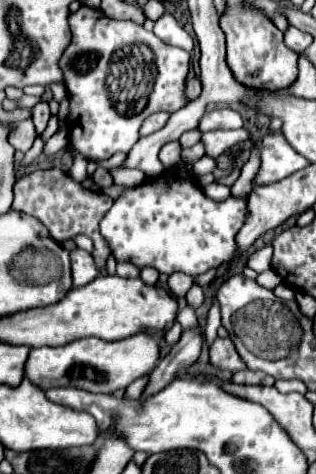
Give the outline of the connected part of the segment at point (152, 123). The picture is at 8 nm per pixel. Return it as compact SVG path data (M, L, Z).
M153 113L141 127L141 135L151 135L155 131L159 131L169 119L169 113Z

